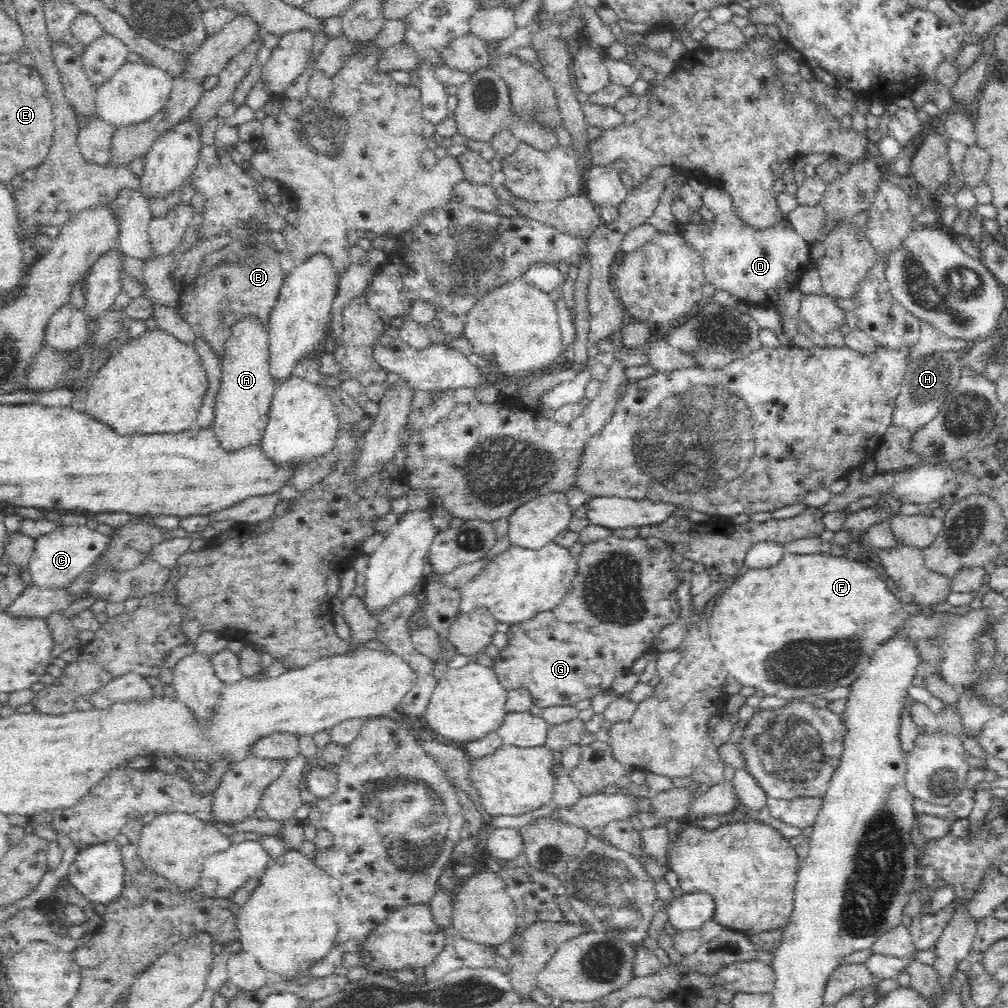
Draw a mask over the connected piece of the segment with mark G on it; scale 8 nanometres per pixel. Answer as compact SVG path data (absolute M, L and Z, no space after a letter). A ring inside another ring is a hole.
M612 535L605 540L596 540L596 542L585 544L583 552L577 557L578 569L576 577L571 581L561 604L553 610L536 614L531 620L509 626L507 633L509 645L500 651L500 657L495 659L495 667L493 668L500 685L506 690L514 688L528 689L532 695L532 703L542 709L560 704L574 706L578 700L584 700L586 696L590 695L590 697L592 697L600 691L611 690L611 684L617 677L628 674L633 666L632 664L634 664L638 658L642 658L644 653L656 648L660 631L664 630L668 624L674 624L680 617L681 608L678 603L676 590L679 584L683 582L682 574L684 574L684 570L682 570L682 564L676 564L676 562L672 560L672 552L673 550L670 544L666 543L662 538L654 536L624 538ZM590 674L600 676L601 682L596 682L596 684L586 682L586 676Z

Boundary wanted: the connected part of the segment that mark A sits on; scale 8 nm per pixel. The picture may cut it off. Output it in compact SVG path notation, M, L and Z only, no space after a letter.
M256 317L243 318L234 325L231 337L226 342L226 352L221 362L221 387L211 426L220 448L226 452L260 446L276 387L268 373L269 341L266 327L258 323Z

